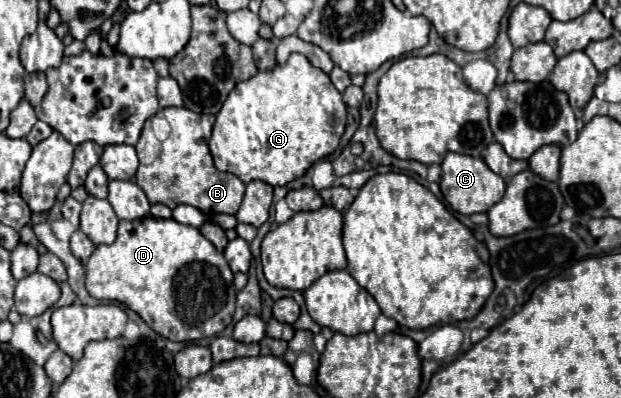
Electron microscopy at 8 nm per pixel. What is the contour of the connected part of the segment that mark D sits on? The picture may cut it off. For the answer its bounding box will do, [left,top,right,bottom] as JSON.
[85,216,235,342]

